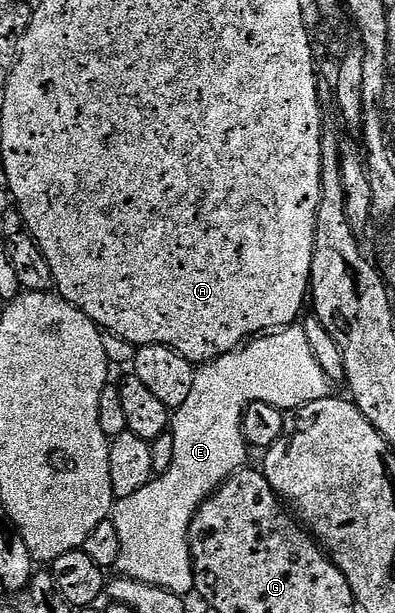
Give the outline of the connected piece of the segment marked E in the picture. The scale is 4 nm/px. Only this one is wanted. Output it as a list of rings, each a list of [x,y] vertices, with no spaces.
[[[299,324],[264,334],[231,354],[200,365],[195,372],[189,400],[174,411],[171,419],[169,432],[174,443],[172,467],[164,475],[152,478],[148,486],[141,488],[141,492],[118,499],[113,507],[113,521],[121,544],[118,573],[174,594],[190,595],[195,589],[195,566],[191,563],[191,521],[224,482],[248,465],[249,445],[243,434],[243,415],[247,409],[263,402],[282,412],[298,412],[302,406],[325,400],[332,390],[332,383],[328,382],[325,372],[321,372],[321,364],[317,364],[317,356],[313,356],[313,348],[309,348],[309,336],[305,336]]]

